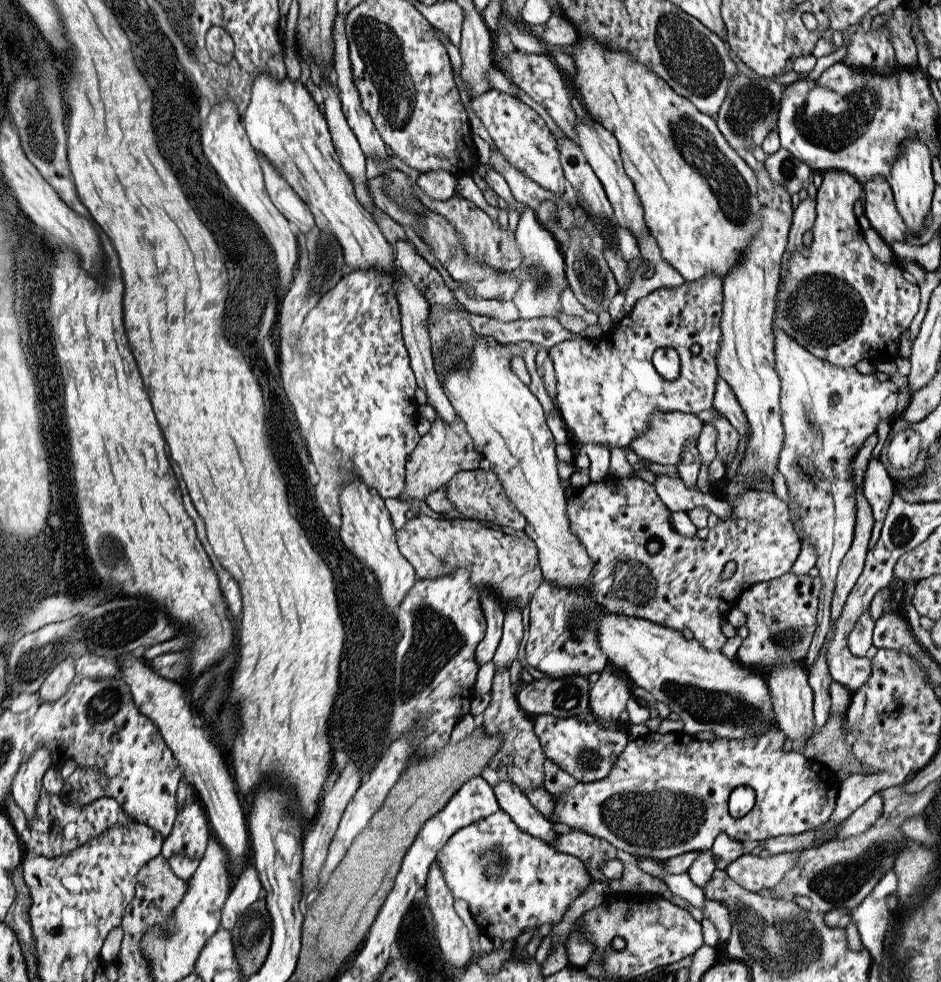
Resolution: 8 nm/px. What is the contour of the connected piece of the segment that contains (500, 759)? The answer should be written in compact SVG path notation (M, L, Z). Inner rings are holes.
M503 666L495 672L493 676L493 686L491 686L491 702L483 712L487 724L485 730L491 736L503 734L503 748L495 754L495 758L491 760L491 764L483 770L481 780L487 782L491 788L499 782L511 782L515 786L519 786L519 790L527 792L531 788L539 788L543 784L545 772L543 772L543 760L547 760L541 742L537 738L537 734L533 732L533 722L531 716L521 710L521 706L517 704L517 696L515 692L511 692L511 682L509 682L509 666Z

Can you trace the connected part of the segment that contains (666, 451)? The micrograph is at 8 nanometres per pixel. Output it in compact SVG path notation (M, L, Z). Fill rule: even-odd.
M663 412L653 416L649 432L639 436L633 444L629 444L629 448L637 458L659 466L677 466L689 444L697 442L703 428L705 422L701 422L695 414Z

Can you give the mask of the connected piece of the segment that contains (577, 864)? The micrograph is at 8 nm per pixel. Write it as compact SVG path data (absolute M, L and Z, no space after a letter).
M495 812L487 818L477 820L475 824L469 824L467 828L457 830L435 856L435 862L439 862L443 870L443 878L453 892L453 898L461 898L467 902L469 912L475 920L475 924L483 930L485 936L491 940L501 938L503 942L509 938L517 938L527 928L539 928L543 924L559 924L563 920L563 914L567 912L569 904L585 892L585 888L591 884L593 872L585 868L581 860L569 854L557 852L551 844L545 840L531 836L523 832L519 826L515 826L515 818L505 812Z

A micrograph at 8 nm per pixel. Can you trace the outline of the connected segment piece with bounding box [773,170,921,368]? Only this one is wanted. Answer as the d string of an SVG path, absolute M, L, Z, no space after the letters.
M823 172L823 182L817 190L817 218L811 228L813 240L805 246L801 240L803 230L799 228L795 238L791 238L773 326L775 332L789 336L817 358L829 360L839 368L851 368L859 360L871 360L877 366L901 358L901 334L921 308L919 286L901 276L901 266L885 266L871 254L853 214L855 200L861 196L861 182L849 172Z

